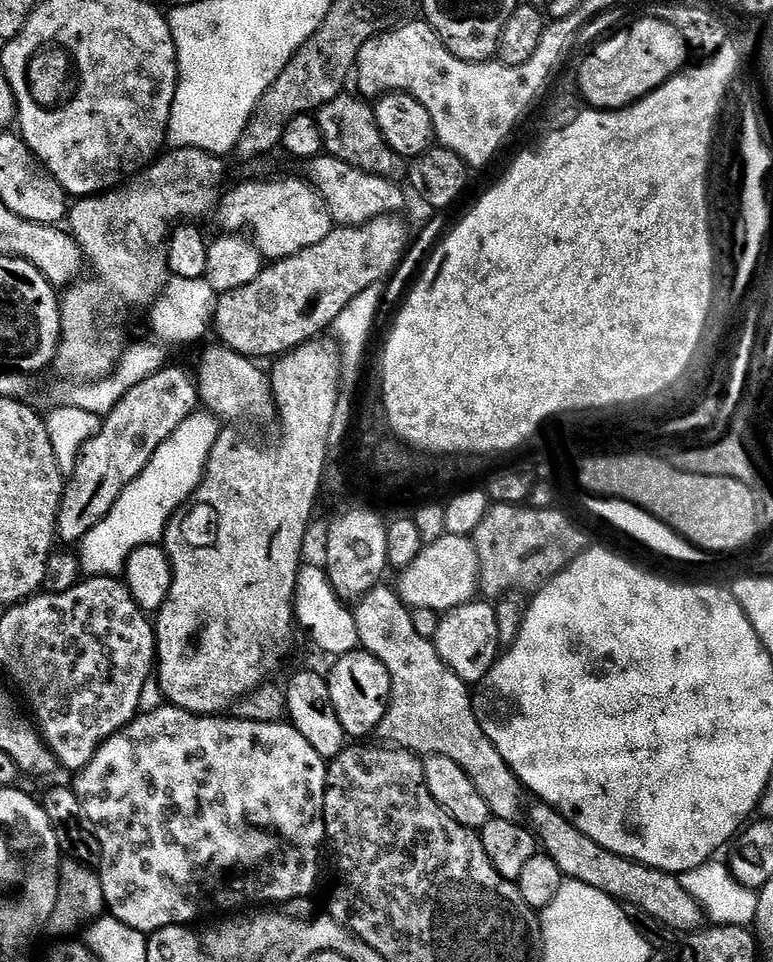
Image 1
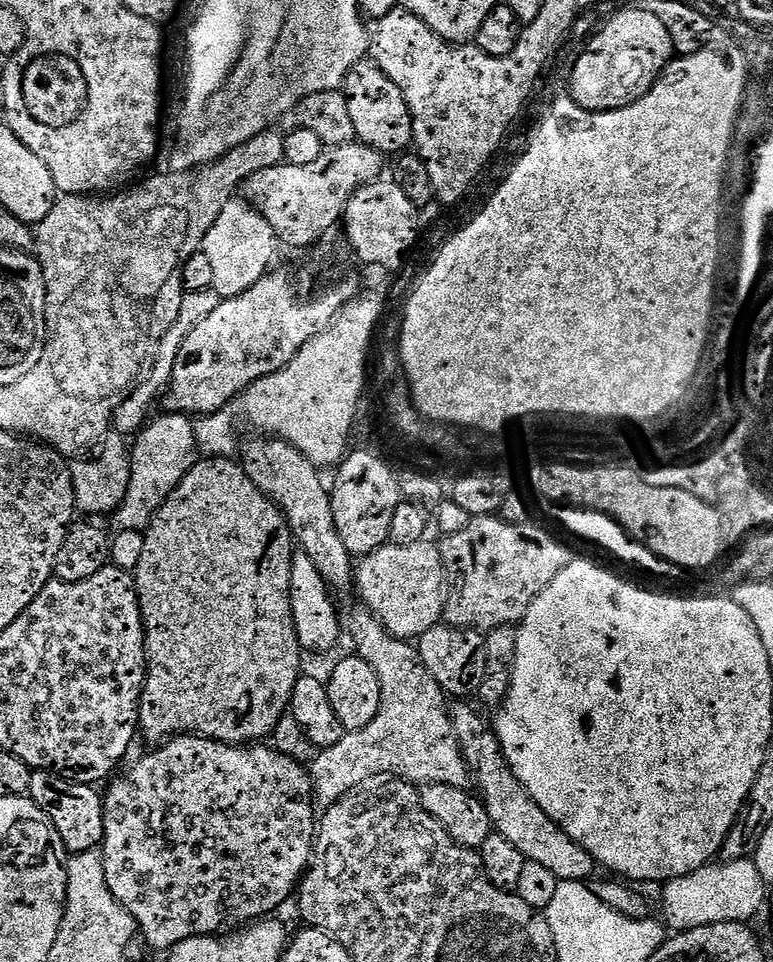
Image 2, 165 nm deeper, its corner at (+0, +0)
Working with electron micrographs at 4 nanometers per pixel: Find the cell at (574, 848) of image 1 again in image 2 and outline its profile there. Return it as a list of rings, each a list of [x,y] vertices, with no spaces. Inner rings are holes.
[[[468,702],[453,703],[450,711],[460,749],[464,751],[464,761],[474,777],[475,787],[480,787],[478,795],[484,801],[484,809],[488,812],[493,829],[502,838],[506,838],[506,842],[518,846],[525,861],[533,860],[538,862],[538,866],[546,866],[546,870],[550,870],[557,881],[591,881],[598,872],[596,859],[586,850],[582,850],[582,846],[578,846],[578,842],[574,842],[570,834],[559,828],[542,810],[542,806],[538,806],[538,802],[534,802],[520,779],[512,773],[493,725],[489,721],[487,724]]]

